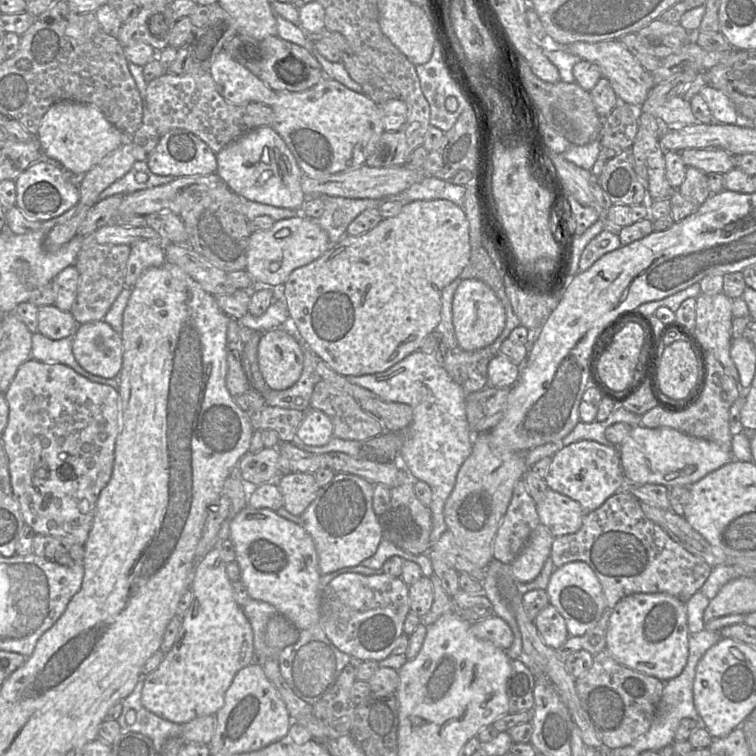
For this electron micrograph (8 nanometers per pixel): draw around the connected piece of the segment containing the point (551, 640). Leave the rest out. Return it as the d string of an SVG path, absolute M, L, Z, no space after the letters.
M552 605L542 609L533 622L544 643L553 649L561 648L570 636L565 619Z

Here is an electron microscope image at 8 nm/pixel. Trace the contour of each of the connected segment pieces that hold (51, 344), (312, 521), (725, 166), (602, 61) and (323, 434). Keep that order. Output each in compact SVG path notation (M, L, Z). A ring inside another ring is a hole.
M35 332L32 334L31 358L45 364L66 365L93 382L108 385L118 390L119 382L117 378L103 378L83 369L74 357L72 345L73 337L52 340L39 332Z
M336 472L300 515L301 525L314 541L321 575L361 565L376 552L384 538L384 524L373 510L373 490L374 484L363 477Z
M689 148L680 152L684 163L706 174L727 173L735 168L735 155L720 148Z
M619 40L600 42L575 42L567 50L583 60L596 64L604 78L609 80L618 98L631 106L641 105L654 86L651 72L648 72L628 48Z
M314 409L305 412L296 432L296 439L309 446L324 446L333 436L333 424L329 416Z

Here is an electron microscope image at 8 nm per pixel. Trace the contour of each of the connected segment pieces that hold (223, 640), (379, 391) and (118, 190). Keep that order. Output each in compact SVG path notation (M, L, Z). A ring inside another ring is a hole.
M216 548L195 564L189 586L192 601L182 617L178 641L156 669L142 675L141 703L153 714L170 722L185 724L200 716L215 716L224 704L225 692L236 673L255 661L253 631L242 607L234 599L226 566Z
M421 351L411 353L383 372L345 378L352 384L370 390L385 401L405 403L413 408L410 425L401 432L395 432L403 437L396 461L415 479L427 482L431 487L431 547L447 531L443 514L445 502L455 486L462 463L472 451L475 432L470 429L467 421L467 392L451 378L435 356Z
M136 161L126 175L112 183L100 194L100 200L118 194L125 195L161 186L171 182L173 179L172 176L153 174L146 162Z

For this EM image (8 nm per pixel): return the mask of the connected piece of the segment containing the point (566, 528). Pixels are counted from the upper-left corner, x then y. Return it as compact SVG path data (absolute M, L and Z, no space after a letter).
M551 489L541 496L537 512L540 524L546 526L554 537L577 532L585 515L577 501Z

